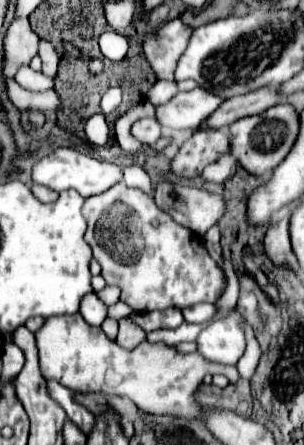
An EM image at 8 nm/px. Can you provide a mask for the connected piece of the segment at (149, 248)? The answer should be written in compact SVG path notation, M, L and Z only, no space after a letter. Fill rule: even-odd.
M118 182L110 190L86 198L84 212L88 218L86 242L102 266L102 276L106 284L122 290L120 300L132 310L184 310L200 302L220 300L226 288L224 272L204 248L202 238L158 210L152 194Z

